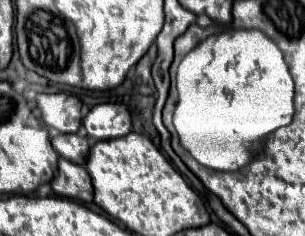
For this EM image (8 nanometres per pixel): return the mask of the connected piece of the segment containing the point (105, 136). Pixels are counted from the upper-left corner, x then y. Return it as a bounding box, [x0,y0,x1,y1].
[84,104,132,140]

